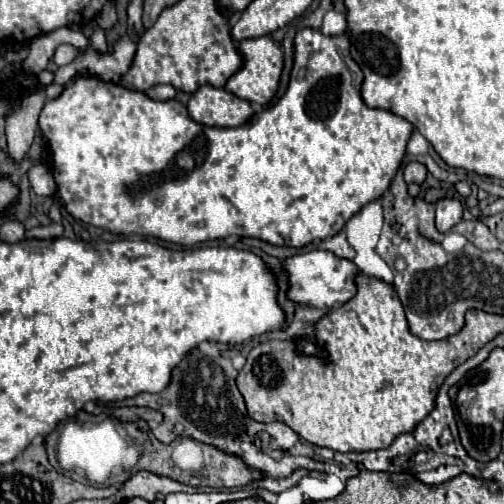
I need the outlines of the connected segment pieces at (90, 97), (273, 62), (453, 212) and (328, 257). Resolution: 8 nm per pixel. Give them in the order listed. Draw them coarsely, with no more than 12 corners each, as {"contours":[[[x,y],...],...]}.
{"contours":[[[349,36],[207,128],[95,76],[47,100],[55,198],[191,246],[303,248],[397,174]],[[269,36],[243,40],[243,68],[225,90],[265,106],[277,92],[283,52]],[[459,200],[435,204],[435,228],[449,232],[463,216]],[[329,250],[283,262],[289,300],[345,304],[361,270]]]}

